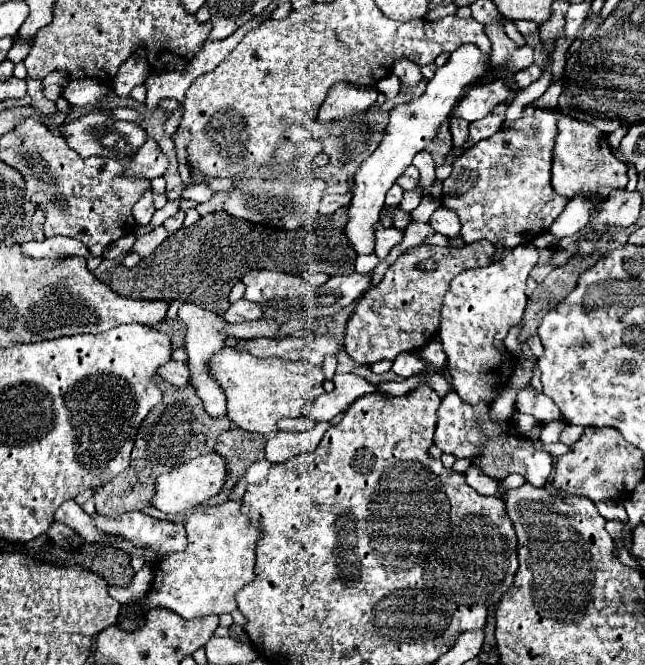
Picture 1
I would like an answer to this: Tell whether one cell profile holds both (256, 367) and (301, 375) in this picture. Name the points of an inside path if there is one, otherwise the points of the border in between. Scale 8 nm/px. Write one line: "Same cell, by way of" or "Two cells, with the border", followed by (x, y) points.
Same cell, by way of (279, 379)

